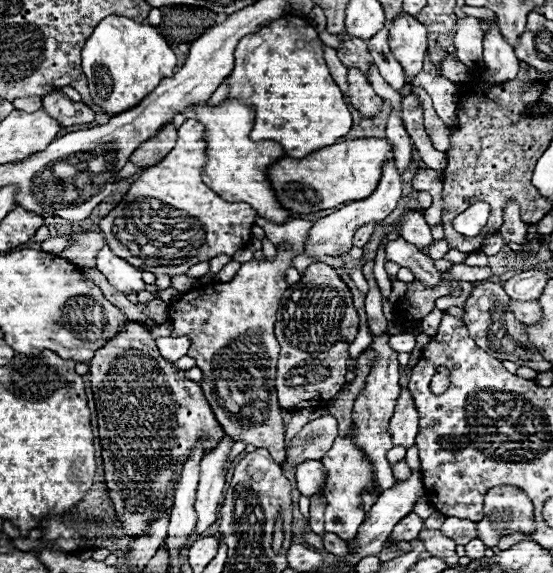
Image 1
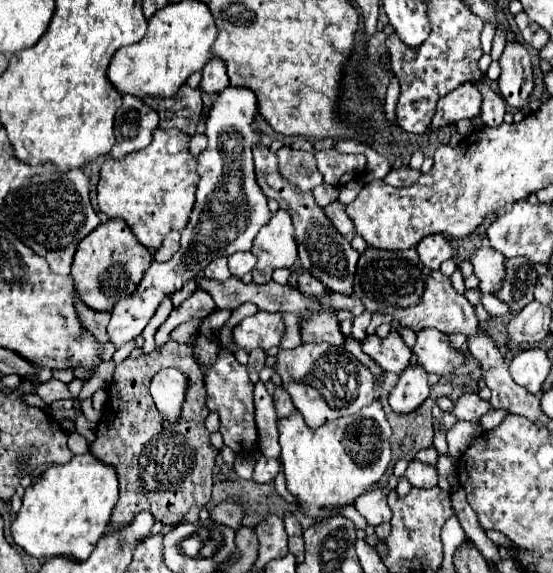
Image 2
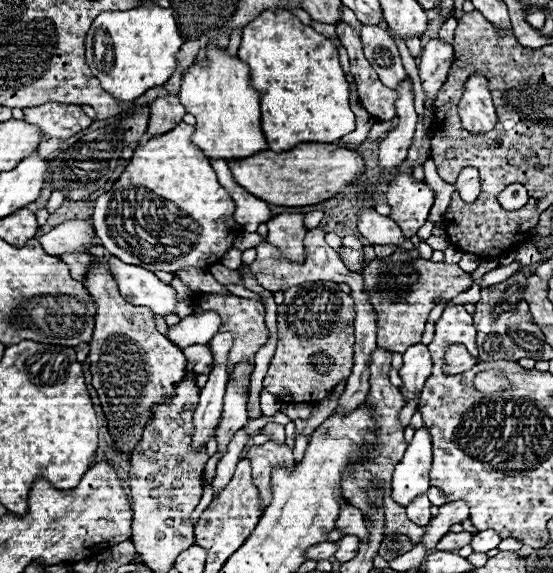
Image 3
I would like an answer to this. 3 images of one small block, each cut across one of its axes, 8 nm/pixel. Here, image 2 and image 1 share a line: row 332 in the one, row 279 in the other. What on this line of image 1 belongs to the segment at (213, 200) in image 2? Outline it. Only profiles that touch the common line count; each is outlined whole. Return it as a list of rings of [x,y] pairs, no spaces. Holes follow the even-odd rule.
[[[104,246],[98,256],[96,256],[96,268],[100,268],[100,272],[108,278],[108,282],[112,286],[116,286],[120,292],[128,294],[128,292],[140,292],[144,290],[144,282],[142,282],[142,272],[134,266],[130,266],[126,260],[120,260],[108,246]]]

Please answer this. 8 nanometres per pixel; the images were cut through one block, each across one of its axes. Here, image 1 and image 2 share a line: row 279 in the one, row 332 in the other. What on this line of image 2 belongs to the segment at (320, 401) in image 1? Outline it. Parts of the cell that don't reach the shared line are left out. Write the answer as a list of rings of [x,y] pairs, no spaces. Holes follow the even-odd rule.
[[[320,312],[308,320],[302,320],[300,328],[302,328],[302,342],[328,342],[332,346],[340,346],[344,342],[338,318],[330,312]]]

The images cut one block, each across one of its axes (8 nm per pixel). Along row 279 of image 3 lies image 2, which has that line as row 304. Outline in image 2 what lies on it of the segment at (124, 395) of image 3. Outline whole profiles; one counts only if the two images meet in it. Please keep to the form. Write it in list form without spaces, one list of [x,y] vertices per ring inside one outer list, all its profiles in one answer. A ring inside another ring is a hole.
[[[110,218],[98,224],[80,244],[72,262],[72,278],[80,300],[94,310],[112,310],[112,306],[132,294],[144,272],[152,264],[152,254],[144,248],[122,218]]]

